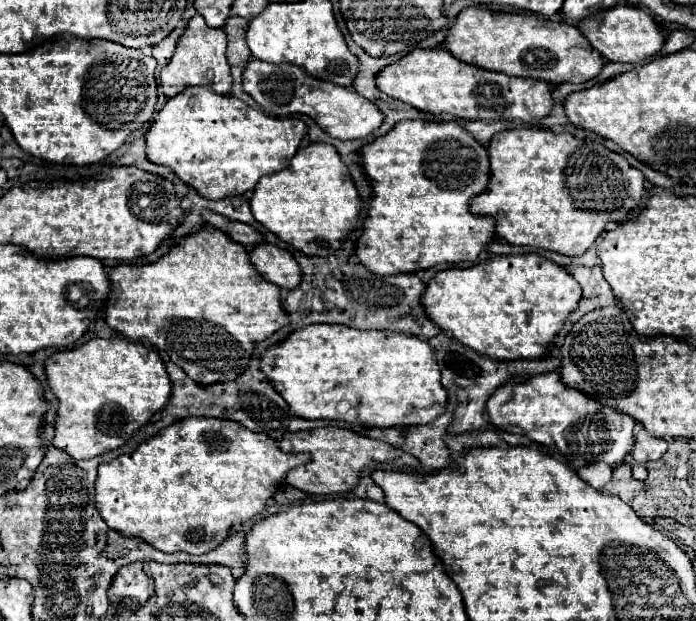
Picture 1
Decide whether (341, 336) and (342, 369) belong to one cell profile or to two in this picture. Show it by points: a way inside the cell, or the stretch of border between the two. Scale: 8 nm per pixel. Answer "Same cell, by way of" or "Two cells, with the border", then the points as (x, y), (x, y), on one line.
Same cell, by way of (344, 359)

